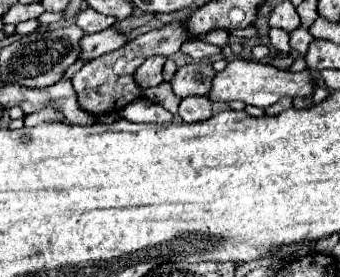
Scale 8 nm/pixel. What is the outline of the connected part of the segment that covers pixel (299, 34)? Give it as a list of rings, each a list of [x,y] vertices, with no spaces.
[[[300,26],[290,33],[290,46],[299,53],[300,58],[304,58],[312,39],[309,30]]]

